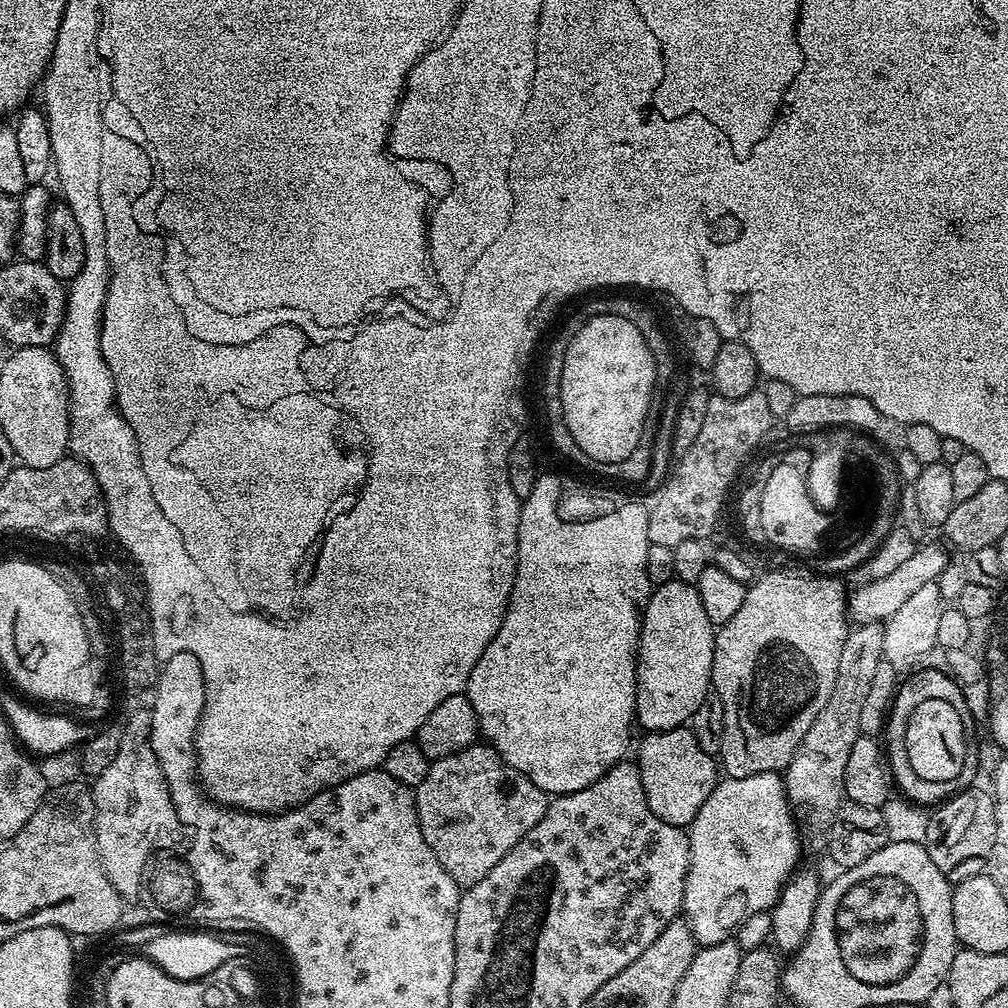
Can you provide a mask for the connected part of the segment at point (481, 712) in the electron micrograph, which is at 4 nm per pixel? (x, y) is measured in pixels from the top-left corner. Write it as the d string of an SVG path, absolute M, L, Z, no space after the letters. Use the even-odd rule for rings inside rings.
M548 470L543 474L537 475L536 481L534 482L534 490L530 490L530 494L520 505L516 577L514 578L514 586L510 594L508 613L504 615L504 621L498 630L498 634L486 646L486 650L482 650L482 658L478 658L478 662L474 662L474 670L470 670L466 695L476 711L476 722L483 739L487 741L491 747L495 748L496 753L500 755L507 764L514 766L514 770L526 774L526 778L530 778L530 782L534 782L534 786L538 786L544 792L551 794L553 797L557 797L565 796L571 792L577 792L578 790L586 790L586 786L598 782L598 778L605 776L614 765L621 763L621 761L625 759L624 751L628 748L628 731L631 730L632 724L634 728L634 721L636 720L636 651L640 645L640 622L644 615L644 607L648 604L648 597L651 596L654 586L648 581L648 571L646 570L646 554L648 553L649 545L647 507L624 508L624 512L616 512L616 516L608 516L608 520L596 520L596 524L580 524L580 528L567 528L566 525L560 524L560 520L556 520L554 505L556 505L556 480L552 480L552 470Z

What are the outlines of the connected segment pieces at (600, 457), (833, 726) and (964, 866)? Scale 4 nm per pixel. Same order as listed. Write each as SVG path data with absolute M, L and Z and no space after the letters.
M590 316L581 323L580 328L572 333L572 341L568 344L566 350L566 358L562 369L561 382L561 398L562 398L562 414L564 415L564 423L570 435L578 442L578 446L582 448L583 453L588 454L592 459L593 465L603 466L610 463L618 463L630 457L634 452L634 448L639 444L639 438L642 436L643 423L646 422L646 414L650 406L651 398L655 390L656 382L656 362L652 356L651 346L647 344L645 338L639 333L638 326L634 326L634 322L630 322L621 316Z
M879 623L861 624L849 631L842 646L842 662L838 662L836 689L832 692L830 702L822 706L822 714L814 718L814 726L806 730L798 750L794 750L791 762L783 769L784 788L788 791L788 802L793 813L797 821L816 836L823 837L831 830L840 805L845 803L846 762L850 758L850 749L861 735L858 717L862 714L862 702L870 691L870 682L883 659L884 629Z
M968 788L956 793L955 796L947 797L939 806L931 809L926 826L926 838L923 846L930 854L930 862L942 870L942 874L949 882L959 882L971 876L981 875L985 871L990 850L998 843L996 836L996 807L997 801L991 791L980 788Z

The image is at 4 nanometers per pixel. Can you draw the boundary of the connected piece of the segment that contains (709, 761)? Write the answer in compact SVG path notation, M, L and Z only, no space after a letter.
M691 727L671 728L665 732L648 732L640 744L640 777L646 794L646 802L662 822L670 822L676 828L691 825L692 819L702 810L706 798L718 783L717 761L694 738Z

